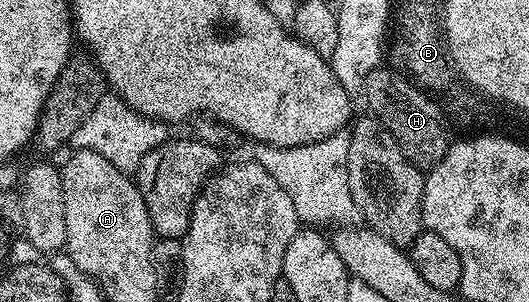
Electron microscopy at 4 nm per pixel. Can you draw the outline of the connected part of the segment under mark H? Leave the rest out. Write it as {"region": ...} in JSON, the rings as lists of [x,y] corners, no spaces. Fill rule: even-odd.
{"region":[[[379,67],[366,76],[365,97],[370,104],[369,112],[397,139],[402,152],[415,167],[429,171],[433,165],[440,163],[440,159],[444,159],[452,144],[452,125],[429,93],[393,68]]]}

